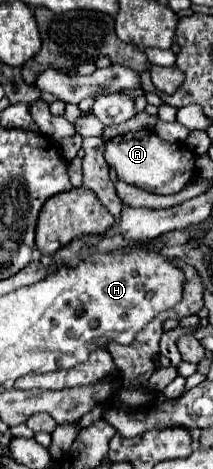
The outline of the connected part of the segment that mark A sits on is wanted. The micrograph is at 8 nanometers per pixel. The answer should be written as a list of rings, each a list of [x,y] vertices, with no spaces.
[[[153,130],[127,132],[105,144],[105,160],[119,180],[161,196],[175,194],[191,182],[195,176],[195,158],[195,152],[187,144],[169,144]]]

